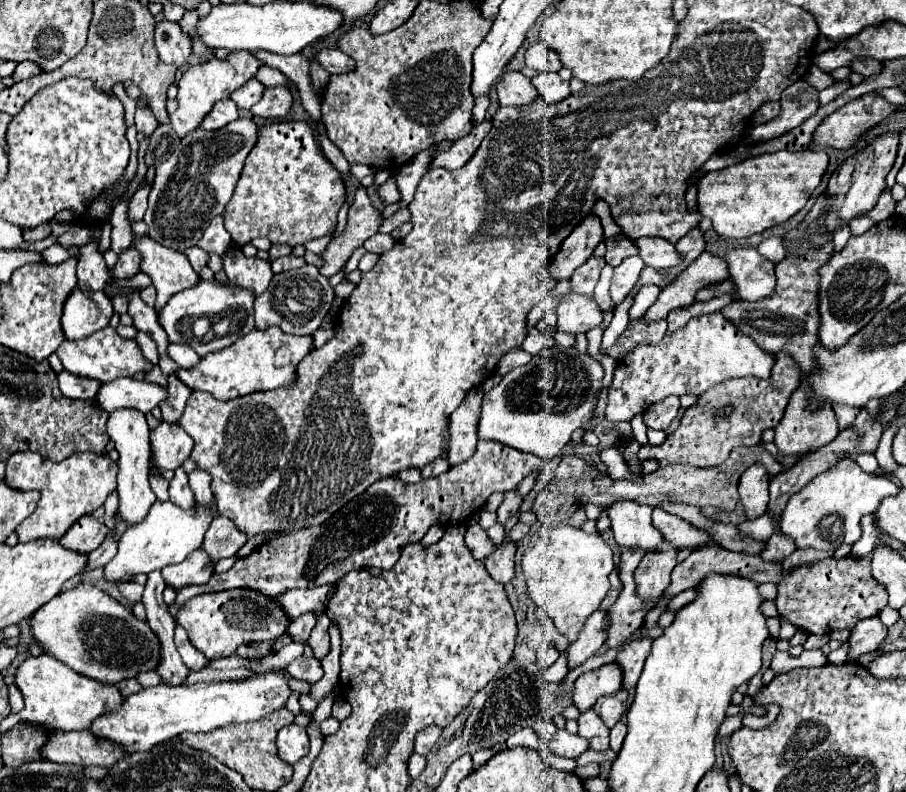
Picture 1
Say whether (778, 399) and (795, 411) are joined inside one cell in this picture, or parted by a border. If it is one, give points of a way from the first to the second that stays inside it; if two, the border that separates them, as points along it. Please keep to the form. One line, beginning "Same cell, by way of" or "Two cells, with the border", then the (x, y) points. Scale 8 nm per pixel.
Two cells, with the border (773, 429), (782, 420), (786, 407), (790, 402), (790, 397), (792, 396), (792, 393), (801, 388)

